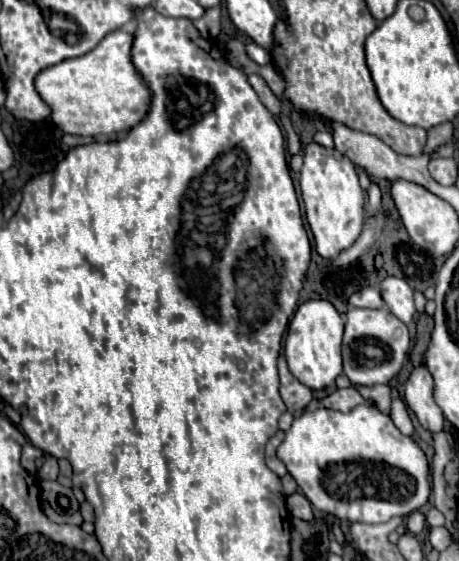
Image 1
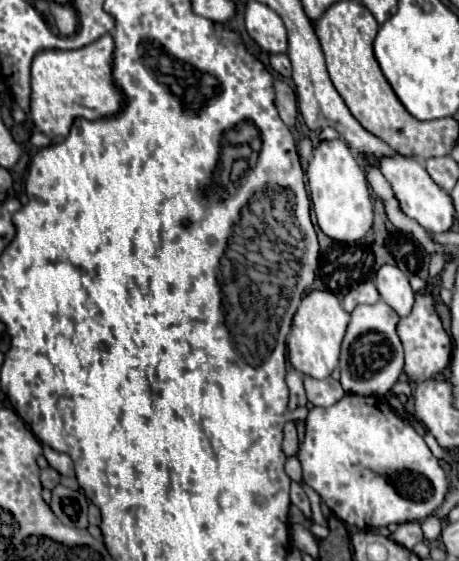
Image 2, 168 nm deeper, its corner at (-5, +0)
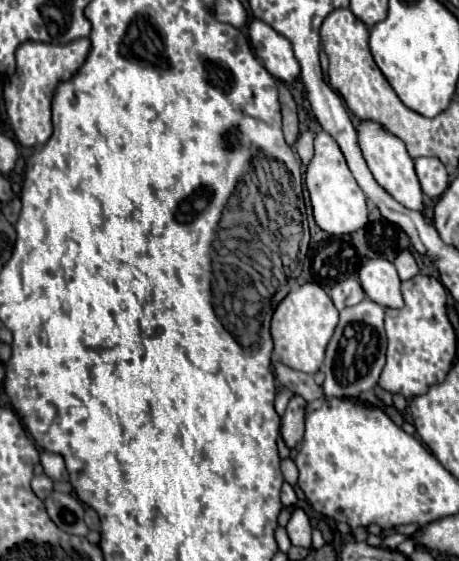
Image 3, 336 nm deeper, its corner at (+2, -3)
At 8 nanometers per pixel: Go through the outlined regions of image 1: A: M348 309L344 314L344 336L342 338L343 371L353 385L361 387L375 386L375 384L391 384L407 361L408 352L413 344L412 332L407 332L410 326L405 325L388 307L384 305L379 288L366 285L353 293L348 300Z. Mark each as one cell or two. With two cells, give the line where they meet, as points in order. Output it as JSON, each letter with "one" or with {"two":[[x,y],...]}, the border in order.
{"A":{"two":[[349,306],[373,309],[385,306]]}}

